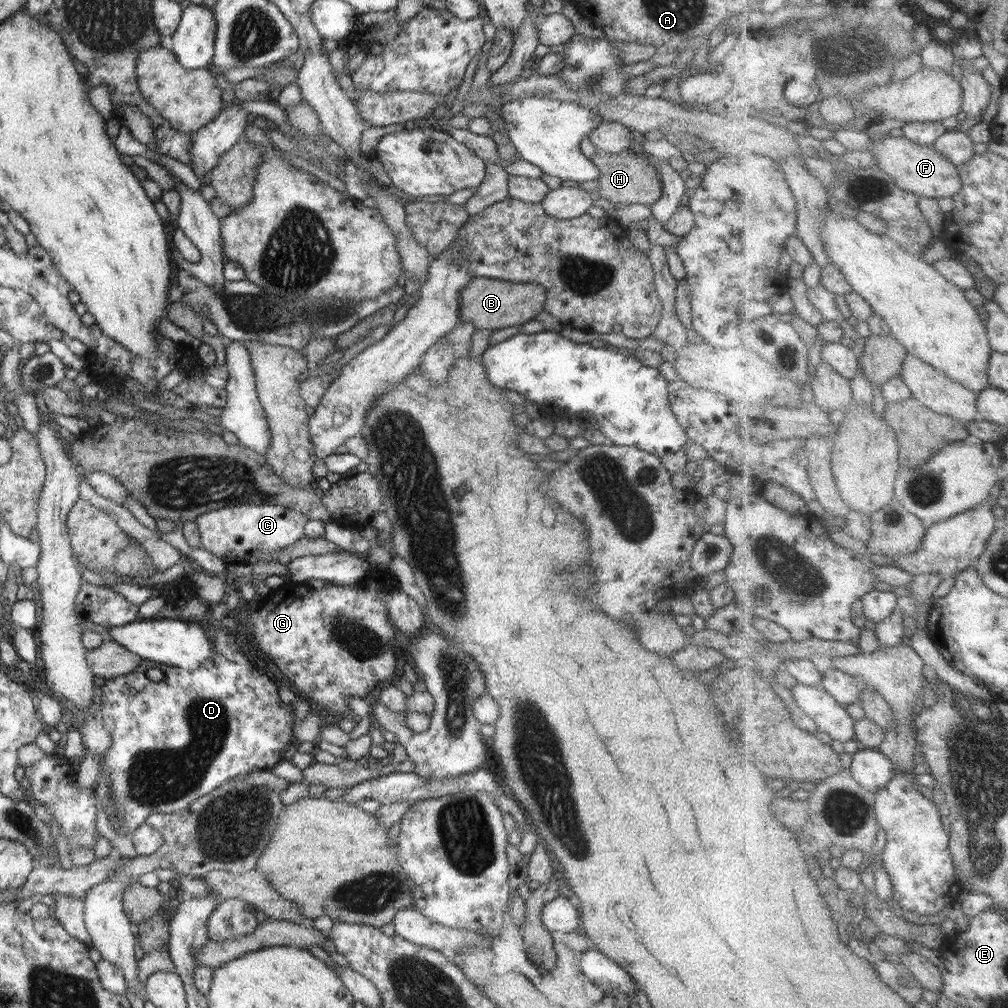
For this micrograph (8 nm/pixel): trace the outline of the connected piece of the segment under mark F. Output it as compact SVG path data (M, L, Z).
M882 137L873 139L870 148L877 156L878 166L885 170L904 190L914 192L918 196L940 199L953 197L963 189L963 180L959 165L954 164L935 146L924 146L908 137Z

